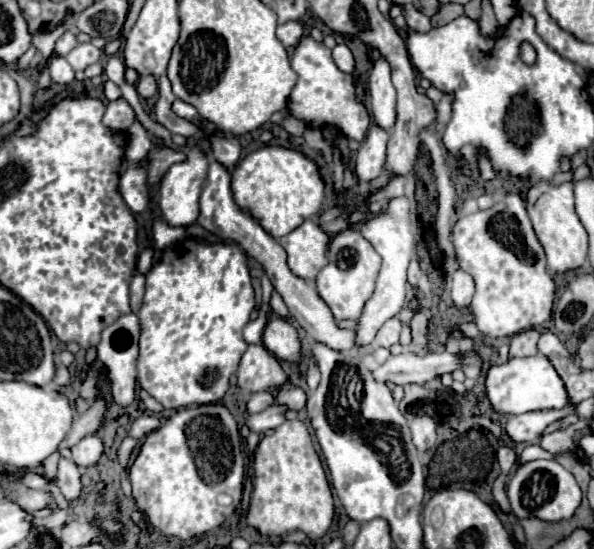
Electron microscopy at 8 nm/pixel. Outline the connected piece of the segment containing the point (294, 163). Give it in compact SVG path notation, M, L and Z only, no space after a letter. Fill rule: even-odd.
M264 146L264 148L256 150L256 152L248 154L244 160L240 160L238 166L232 172L230 188L232 188L232 196L234 196L234 202L238 204L238 208L242 212L250 214L274 238L290 234L304 220L318 214L320 208L322 208L322 200L324 200L324 182L322 182L322 178L318 174L316 164L312 160L304 158L300 152L280 148L280 146Z

